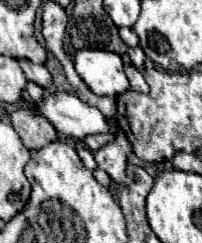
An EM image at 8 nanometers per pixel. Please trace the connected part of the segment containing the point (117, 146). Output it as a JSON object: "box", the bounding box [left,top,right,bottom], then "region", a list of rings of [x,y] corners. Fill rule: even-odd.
{"box":[95,131,131,185],"region":[[[119,131],[113,143],[107,143],[99,151],[95,151],[95,161],[99,169],[103,169],[115,183],[127,185],[129,179],[125,175],[125,165],[127,165],[129,153],[131,153],[131,143],[123,135],[123,131]]]}

